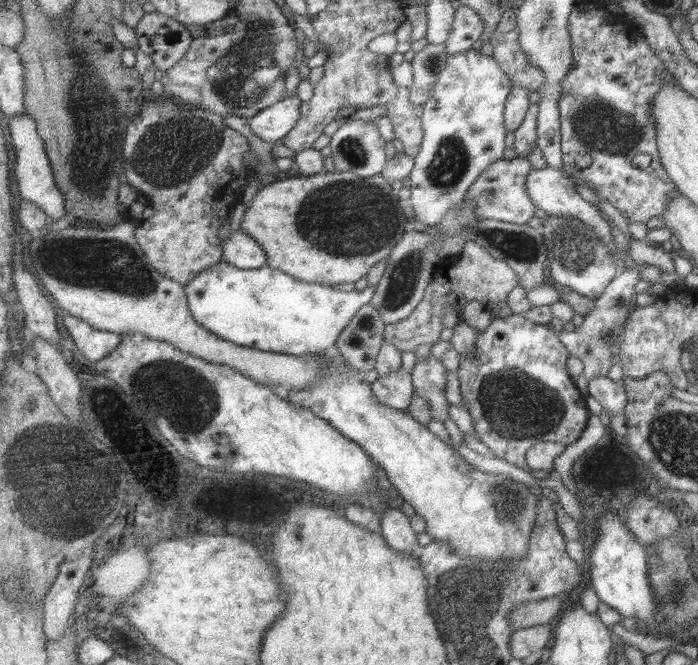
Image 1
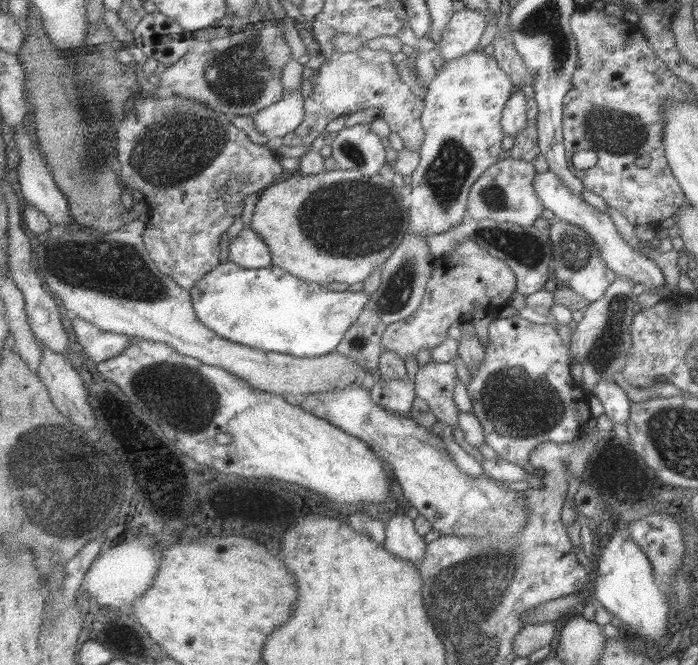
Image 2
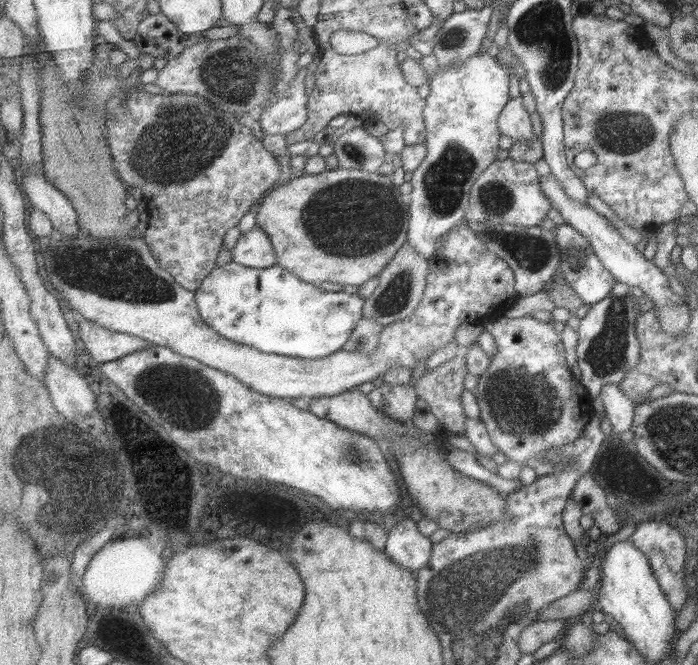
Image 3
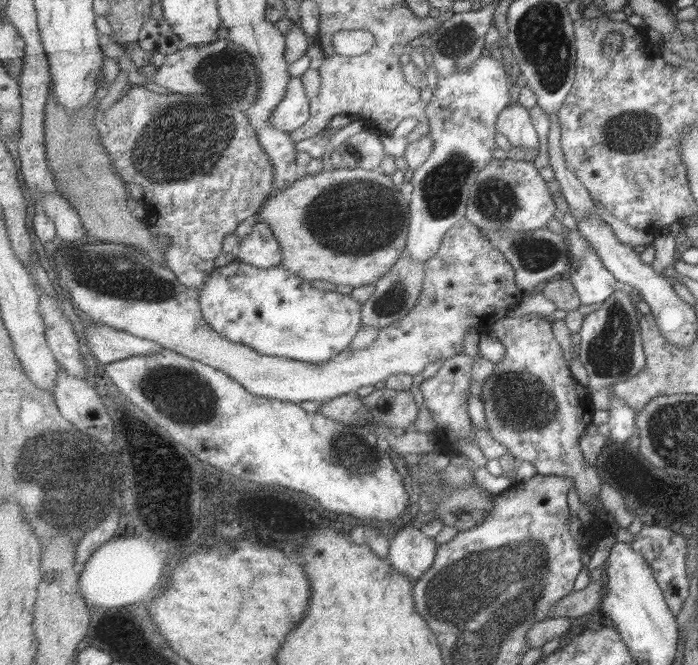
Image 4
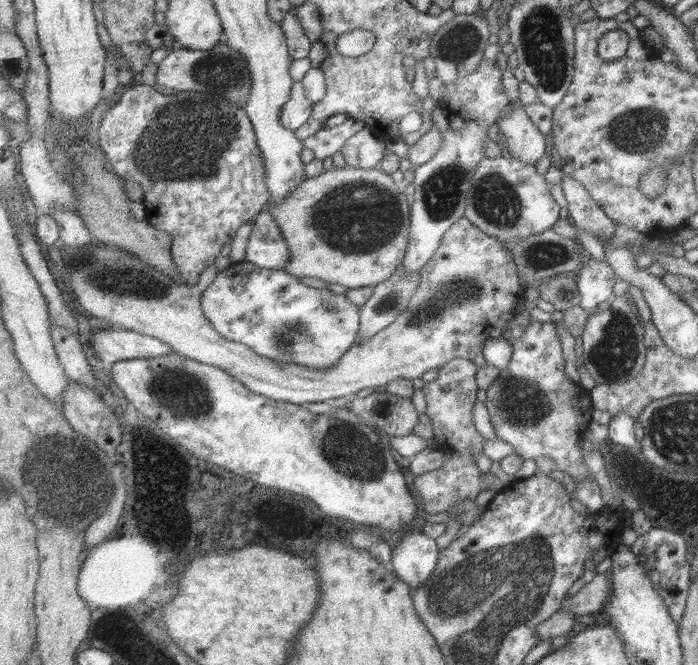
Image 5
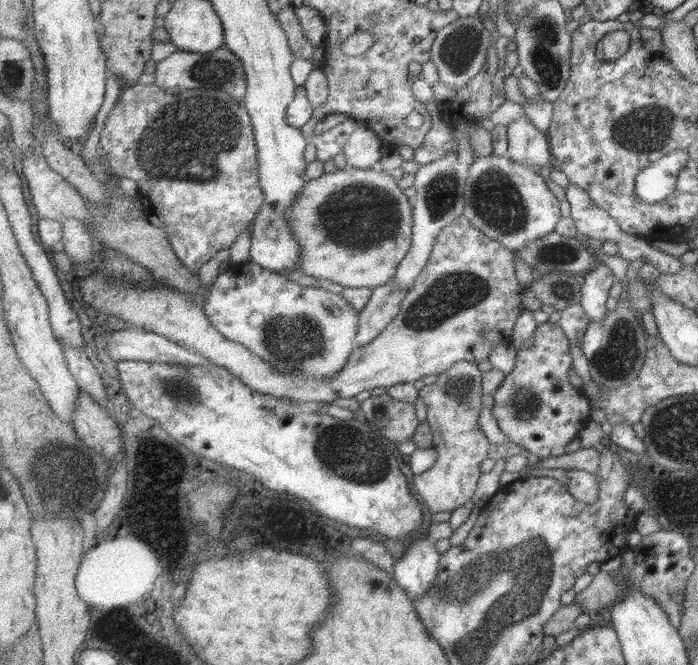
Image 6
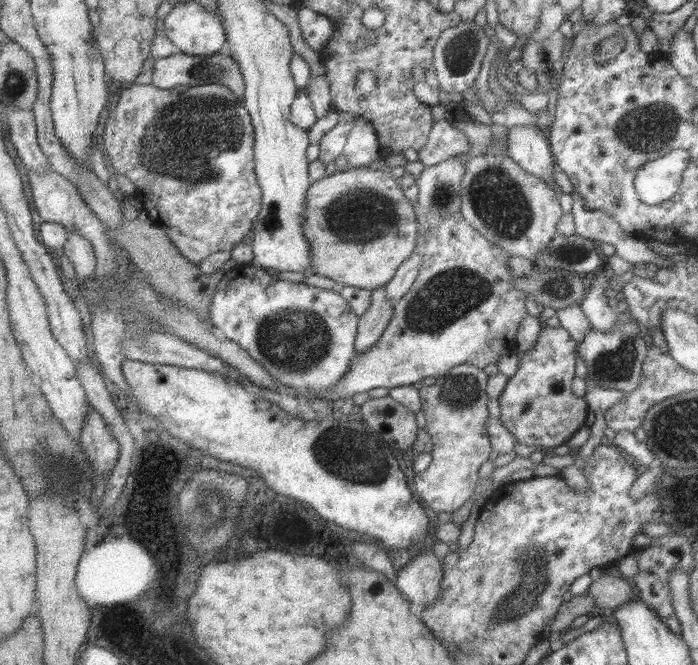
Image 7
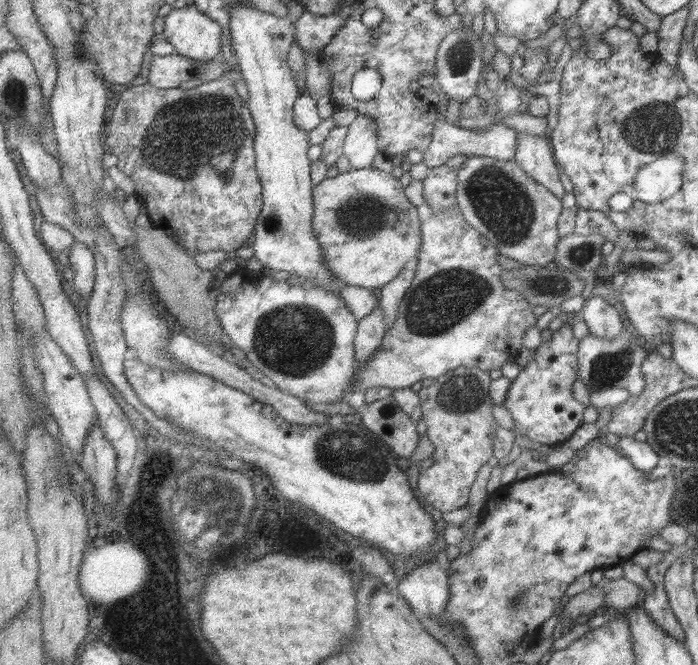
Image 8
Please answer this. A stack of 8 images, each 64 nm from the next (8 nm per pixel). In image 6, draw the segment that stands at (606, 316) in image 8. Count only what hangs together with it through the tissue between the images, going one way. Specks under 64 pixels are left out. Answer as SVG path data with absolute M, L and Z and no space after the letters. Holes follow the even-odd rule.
M595 264L587 270L583 284L581 284L580 302L581 308L587 315L588 320L601 322L605 318L605 300L611 286L616 282L613 272L607 265Z

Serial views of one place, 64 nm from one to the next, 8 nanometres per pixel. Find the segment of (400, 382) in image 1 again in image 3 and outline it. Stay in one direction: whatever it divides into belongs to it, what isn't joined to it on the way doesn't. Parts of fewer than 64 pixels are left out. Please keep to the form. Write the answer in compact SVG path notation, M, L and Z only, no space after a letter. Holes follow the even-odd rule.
M386 381L375 387L369 394L373 406L376 406L391 416L393 420L411 423L415 410L417 410L417 400L420 398L416 388L408 384L389 384Z

